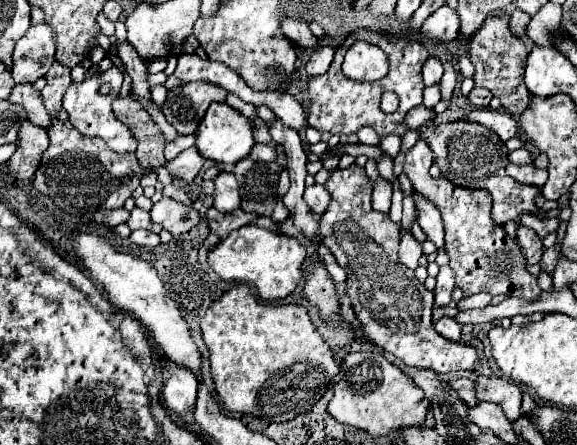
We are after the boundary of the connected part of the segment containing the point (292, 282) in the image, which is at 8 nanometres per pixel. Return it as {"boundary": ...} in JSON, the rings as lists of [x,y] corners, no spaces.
{"boundary":[[[240,227],[232,231],[226,239],[214,245],[208,253],[208,265],[214,273],[228,283],[248,283],[254,285],[264,301],[280,301],[294,291],[302,281],[302,261],[306,257],[306,247],[294,237],[286,237],[260,227]]]}

